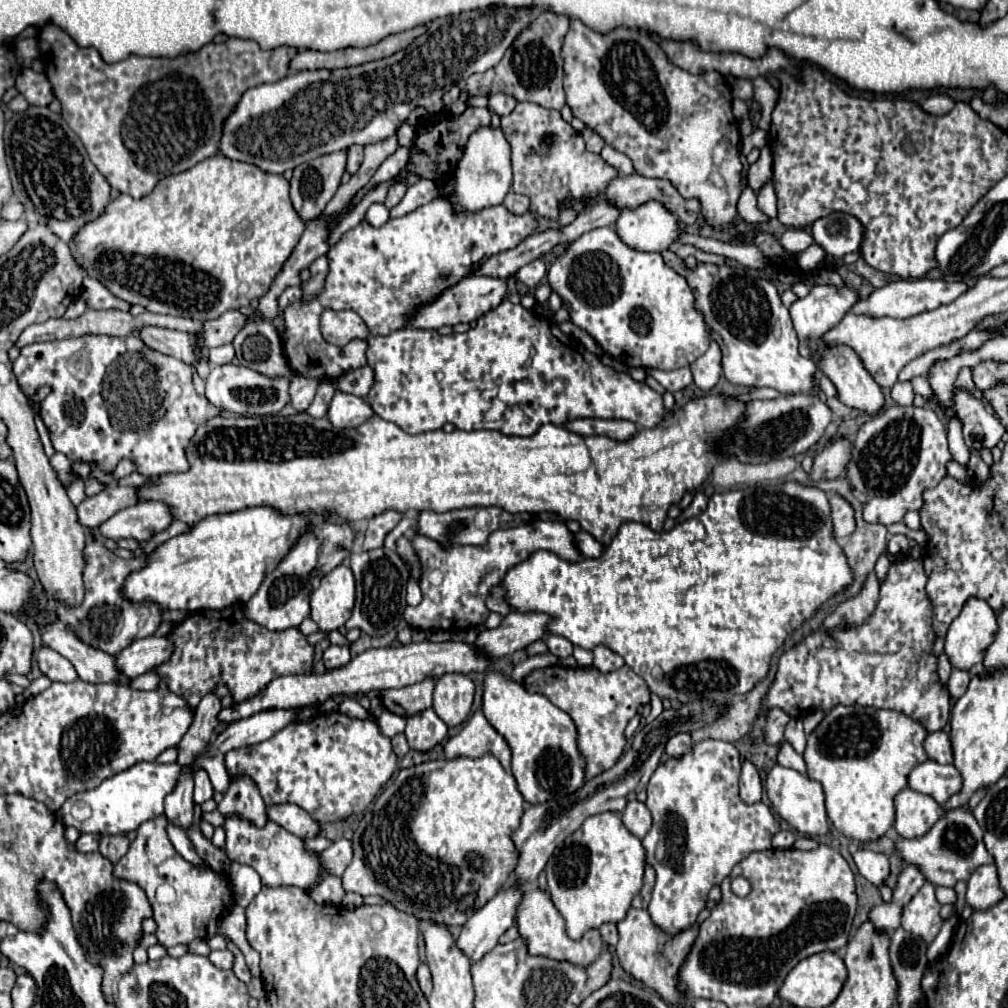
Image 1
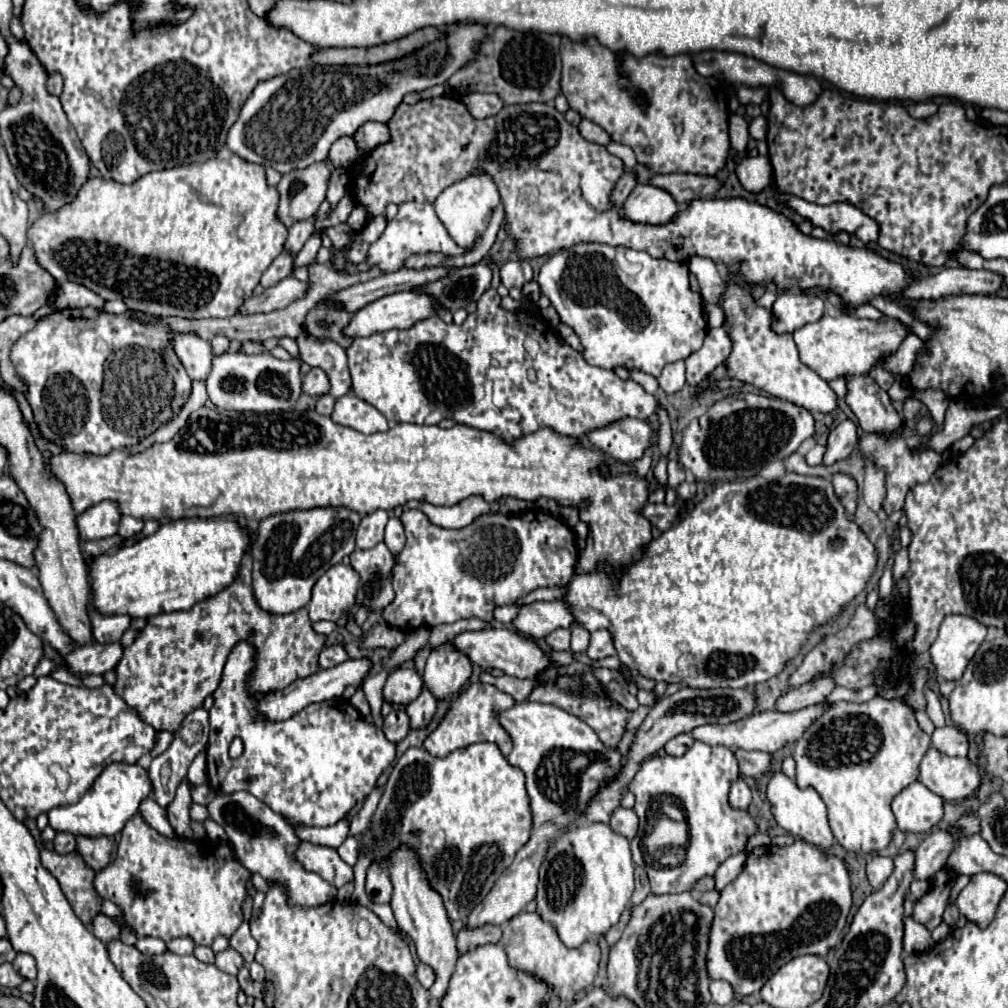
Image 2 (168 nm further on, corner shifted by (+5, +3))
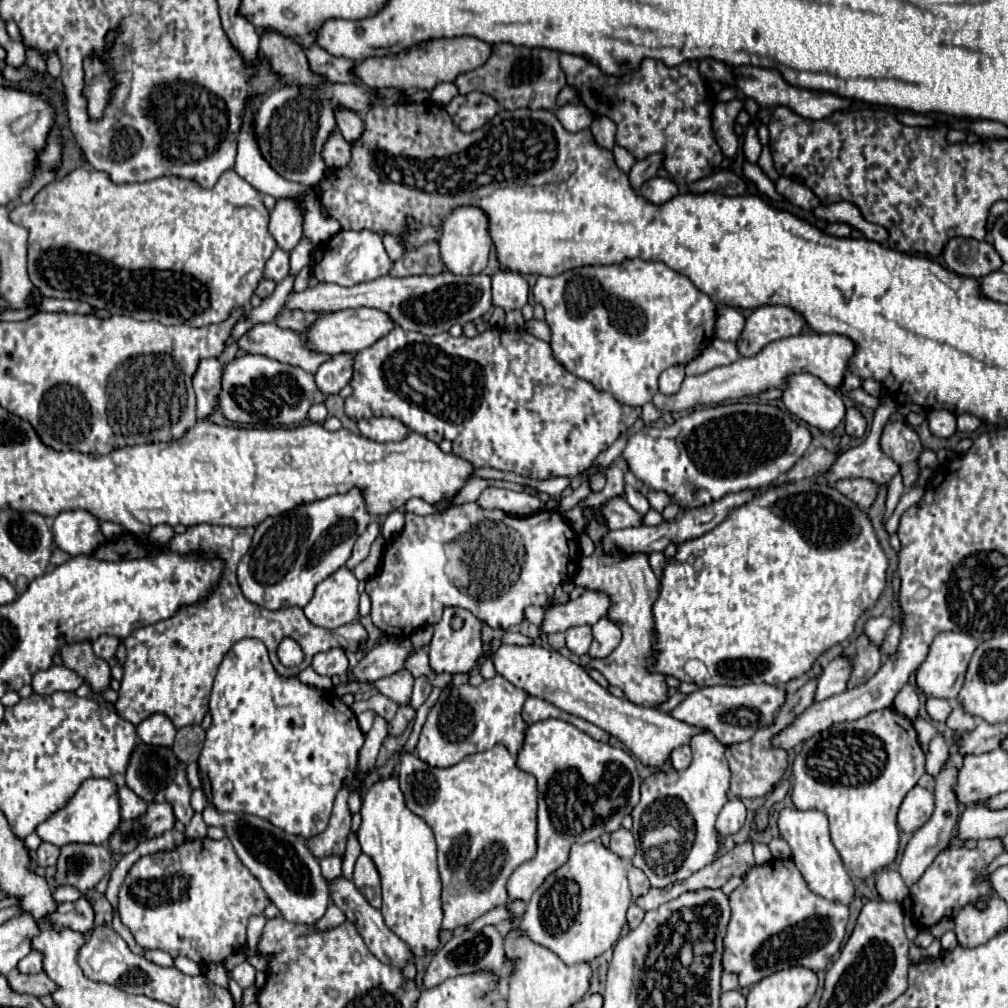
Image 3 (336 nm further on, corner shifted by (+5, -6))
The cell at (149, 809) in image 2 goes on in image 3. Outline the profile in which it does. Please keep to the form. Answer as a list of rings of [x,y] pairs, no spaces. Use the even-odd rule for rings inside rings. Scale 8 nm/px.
[[[120,786],[116,796],[120,800],[122,818],[138,818],[140,814],[144,814],[146,802],[140,802],[140,798],[136,798],[136,794],[132,794],[132,790],[128,790],[128,786]]]

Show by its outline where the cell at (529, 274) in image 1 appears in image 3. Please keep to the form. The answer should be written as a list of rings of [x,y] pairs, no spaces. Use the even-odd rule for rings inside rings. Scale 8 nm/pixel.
[[[496,272],[492,276],[492,302],[506,312],[520,310],[528,302],[528,282],[518,272]]]

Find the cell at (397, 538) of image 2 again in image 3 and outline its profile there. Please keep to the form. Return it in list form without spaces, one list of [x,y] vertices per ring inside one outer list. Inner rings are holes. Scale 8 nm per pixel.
[[[394,510],[388,514],[384,526],[382,526],[382,536],[386,540],[392,540],[396,534],[400,534],[400,530],[404,528],[404,514],[400,510]]]

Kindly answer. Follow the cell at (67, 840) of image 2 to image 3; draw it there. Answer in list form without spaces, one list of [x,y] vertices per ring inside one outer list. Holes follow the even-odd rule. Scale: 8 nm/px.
[[[42,842],[36,850],[36,864],[42,866],[42,868],[48,868],[48,866],[54,866],[56,864],[56,858],[60,856],[60,850],[48,842]]]

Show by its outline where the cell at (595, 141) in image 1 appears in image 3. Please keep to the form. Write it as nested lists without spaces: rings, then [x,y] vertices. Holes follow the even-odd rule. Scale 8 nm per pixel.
[[[608,116],[596,118],[596,120],[592,122],[590,130],[592,130],[598,146],[604,146],[604,148],[612,150],[612,146],[614,146],[614,134],[616,134],[616,124],[614,124]]]

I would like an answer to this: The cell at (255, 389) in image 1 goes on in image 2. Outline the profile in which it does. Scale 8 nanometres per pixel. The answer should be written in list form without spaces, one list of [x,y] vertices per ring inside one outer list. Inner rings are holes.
[[[270,353],[218,355],[212,359],[212,371],[206,379],[208,397],[218,409],[228,409],[228,411],[240,411],[240,413],[288,411],[296,405],[296,399],[300,397],[300,365],[302,365],[300,357],[280,361],[280,359],[274,359]]]

